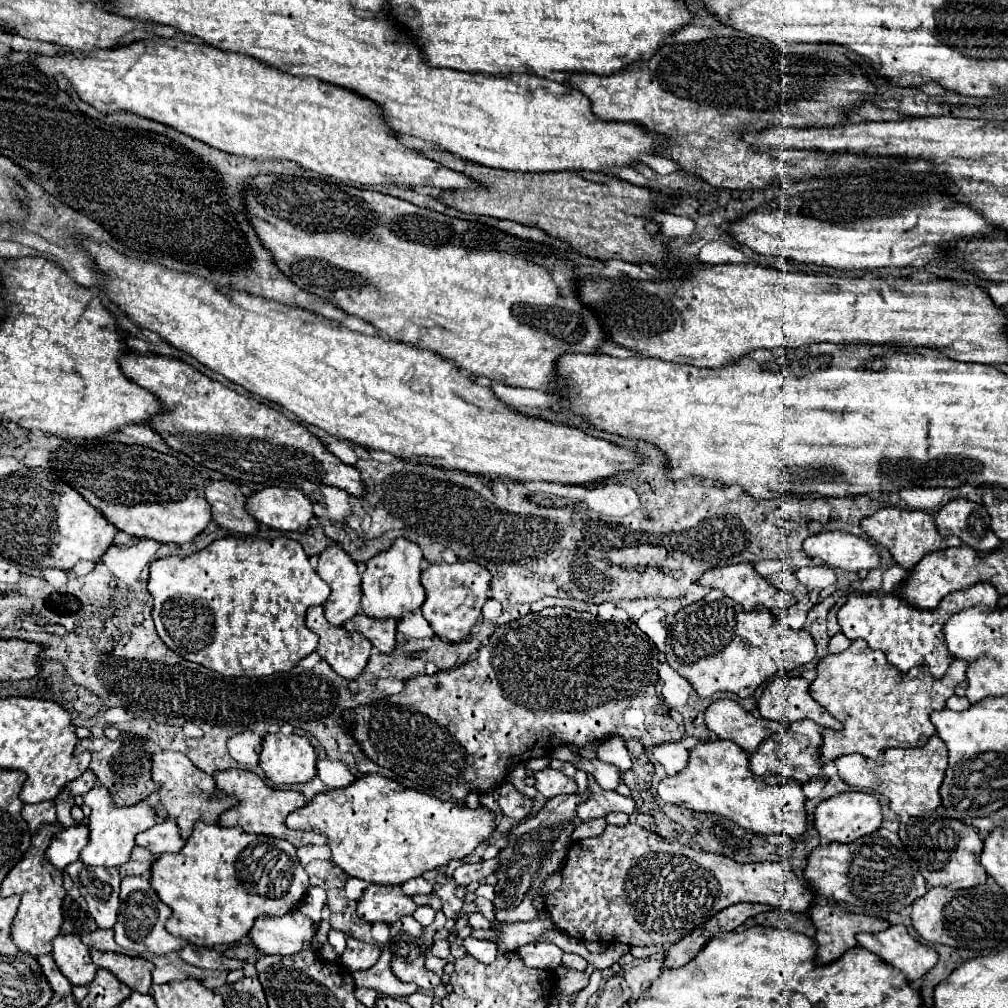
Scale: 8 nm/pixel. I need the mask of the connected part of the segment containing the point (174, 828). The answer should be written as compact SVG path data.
M166 819L136 837L136 845L152 851L156 857L160 853L178 853L184 847L180 829L174 819Z

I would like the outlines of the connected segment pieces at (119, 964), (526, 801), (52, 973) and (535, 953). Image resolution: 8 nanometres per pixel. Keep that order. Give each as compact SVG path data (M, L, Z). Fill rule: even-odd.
M92 951L92 959L98 967L104 967L110 973L114 973L132 991L148 993L152 985L152 969L154 969L152 961L142 957L128 957L120 953L104 953L104 951Z
M504 782L498 789L499 807L504 817L510 817L514 821L522 821L530 815L534 801L522 793L518 793L511 783Z
M48 953L48 955L40 955L40 957L38 957L38 961L40 961L40 965L42 965L44 975L46 975L46 977L48 977L48 981L50 981L52 991L54 991L54 999L52 999L52 1001L56 1001L58 997L70 995L72 985L68 983L68 979L66 979L66 977L60 973L60 969L56 967L56 963L54 963L52 955L50 955L50 953Z
M528 943L518 947L516 953L524 963L528 963L528 967L544 971L554 971L562 959L562 949L552 943Z

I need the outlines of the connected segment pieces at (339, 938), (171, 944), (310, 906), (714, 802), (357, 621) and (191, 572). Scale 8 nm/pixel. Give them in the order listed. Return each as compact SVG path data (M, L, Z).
M330 929L330 931L328 931L328 941L330 941L330 945L332 945L338 953L342 953L342 951L346 949L346 935L344 935L342 931L338 931L338 929Z
M126 877L122 879L122 891L120 891L120 915L114 927L116 943L124 949L132 951L150 951L158 955L166 955L172 951L178 951L178 947L184 947L184 939L178 939L170 935L164 927L168 917L172 915L172 909L160 901L156 891L152 889L150 881L144 877Z
M310 887L304 899L300 901L300 911L304 911L314 921L320 921L320 911L326 905L326 893L320 887Z
M732 741L698 743L690 751L688 767L678 775L660 781L658 795L672 805L682 805L700 813L722 815L738 823L742 829L760 835L780 833L796 839L806 831L808 817L804 809L806 797L802 793L802 785L794 779L782 779L772 785L770 781L756 777L748 769L746 751Z
M358 613L344 623L344 629L362 633L380 653L390 655L396 649L396 619L372 619Z
M228 535L228 537L222 537L214 543L210 543L206 549L202 549L200 553L192 553L188 557L176 557L176 555L170 555L170 557L162 557L162 559L156 559L150 563L150 581L148 581L148 591L154 599L154 607L152 607L152 617L154 617L154 623L156 623L156 631L160 635L160 639L172 649L176 651L176 655L188 659L188 661L194 661L198 665L204 665L220 675L226 675L226 677L264 677L264 675L272 675L272 673L278 673L278 671L290 671L292 667L298 665L300 659L304 659L306 655L310 655L316 645L318 645L318 635L312 633L308 627L306 627L306 609L312 607L312 605L322 605L328 595L330 595L330 587L328 583L324 583L320 579L320 575L312 569L310 561L308 561L308 555L304 553L302 545L294 539L288 539L288 537L276 537L274 541L270 539L252 539L252 537L240 537L240 535Z

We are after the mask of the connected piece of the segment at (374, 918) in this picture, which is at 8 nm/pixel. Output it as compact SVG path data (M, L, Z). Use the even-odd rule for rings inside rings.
M368 885L358 901L358 917L366 923L396 923L404 915L412 915L416 903L404 895L400 887Z

